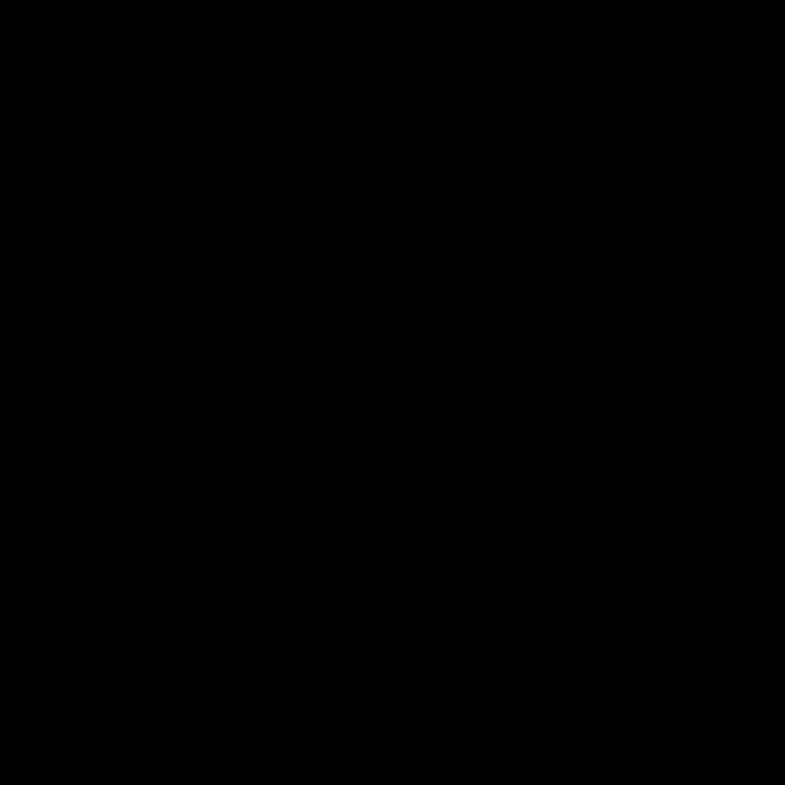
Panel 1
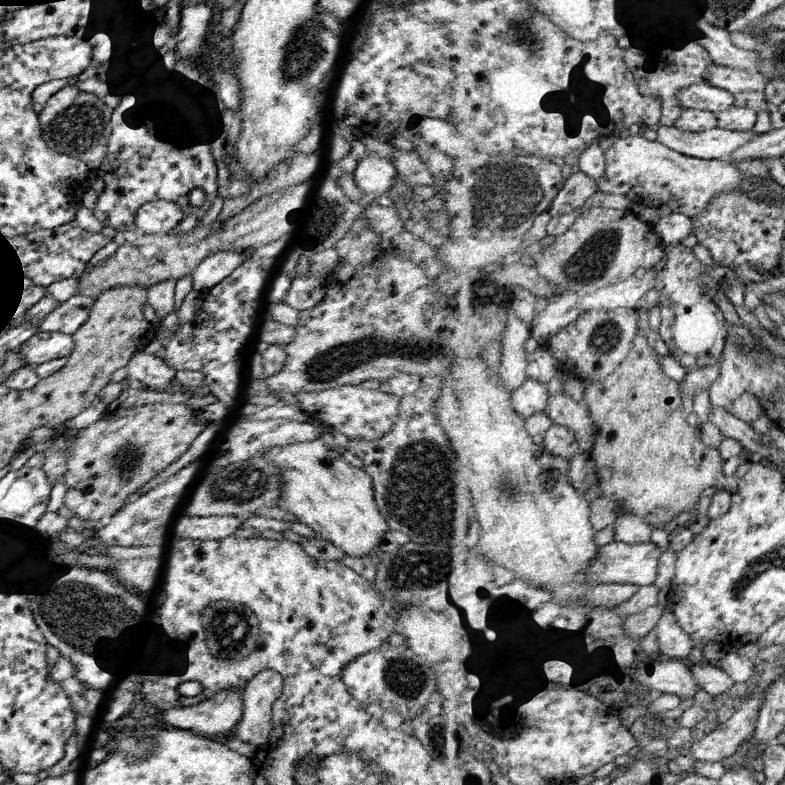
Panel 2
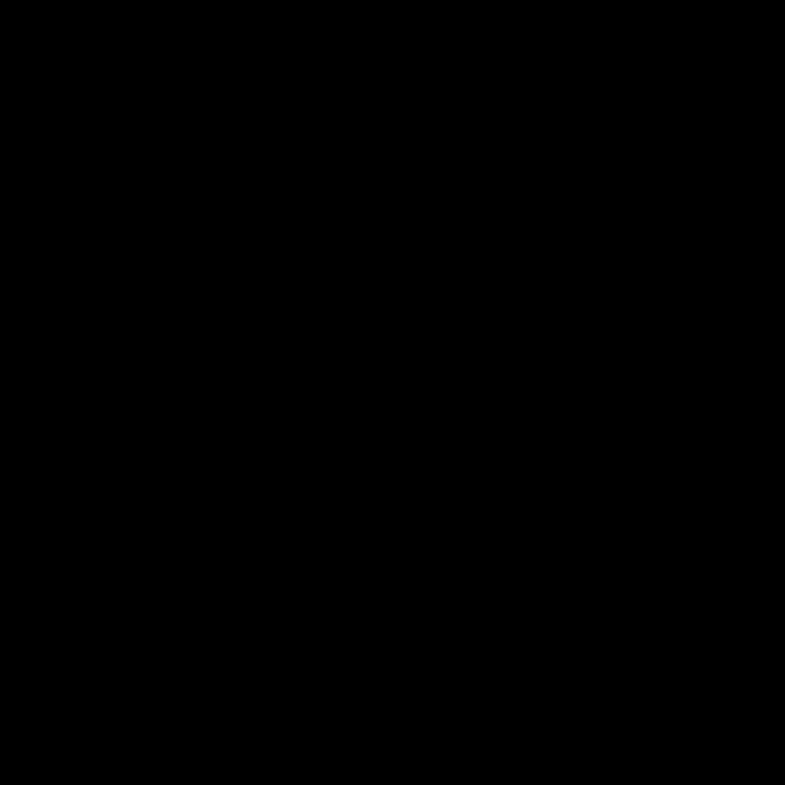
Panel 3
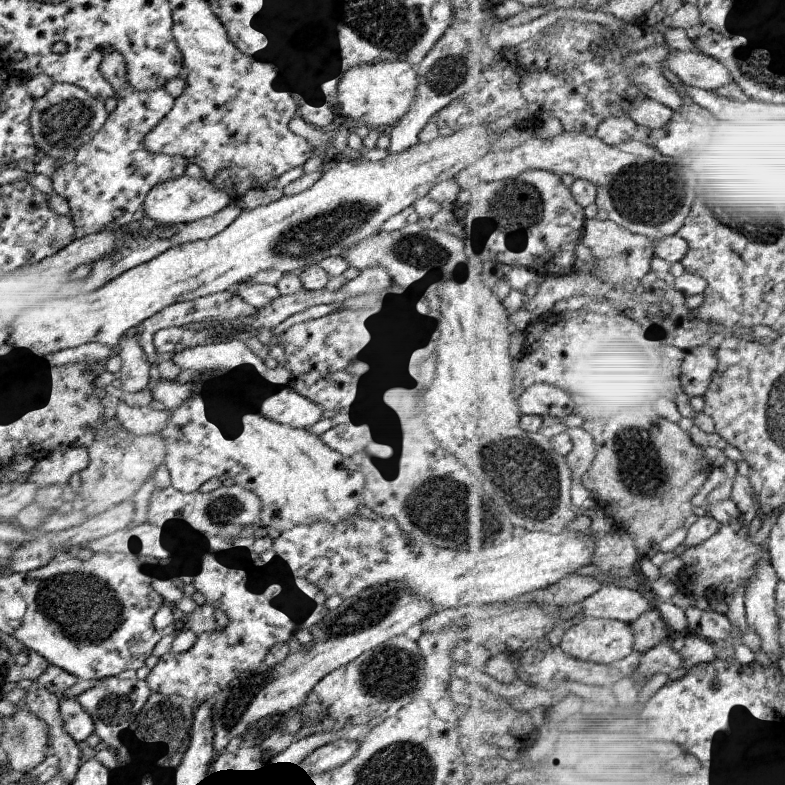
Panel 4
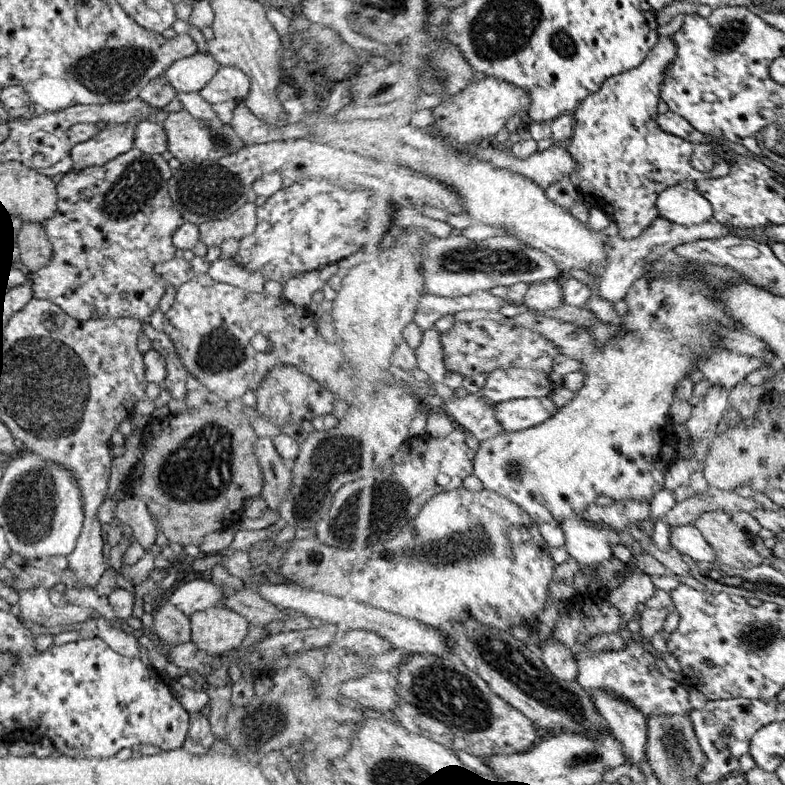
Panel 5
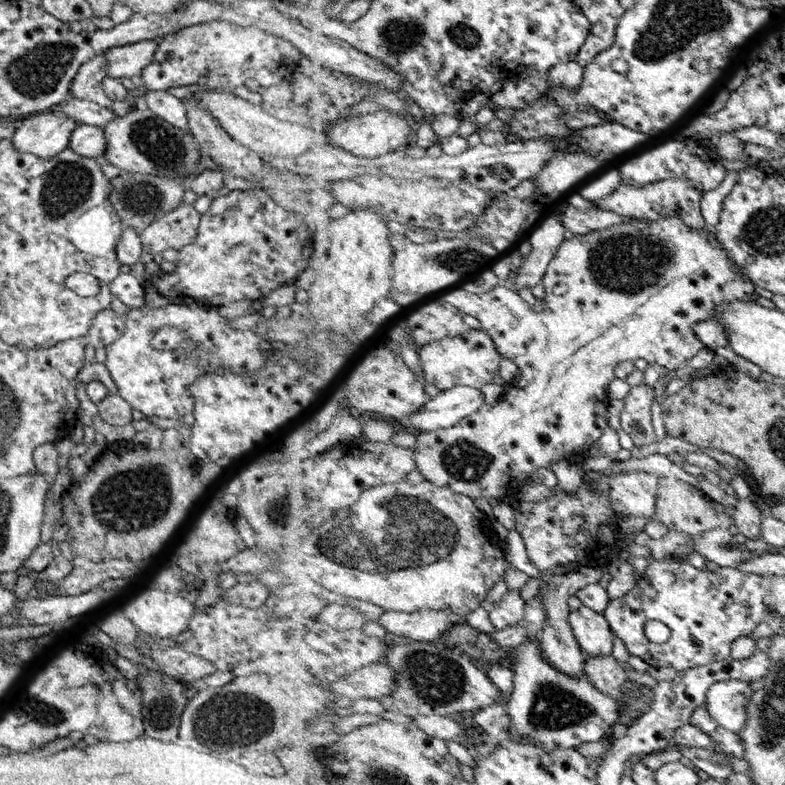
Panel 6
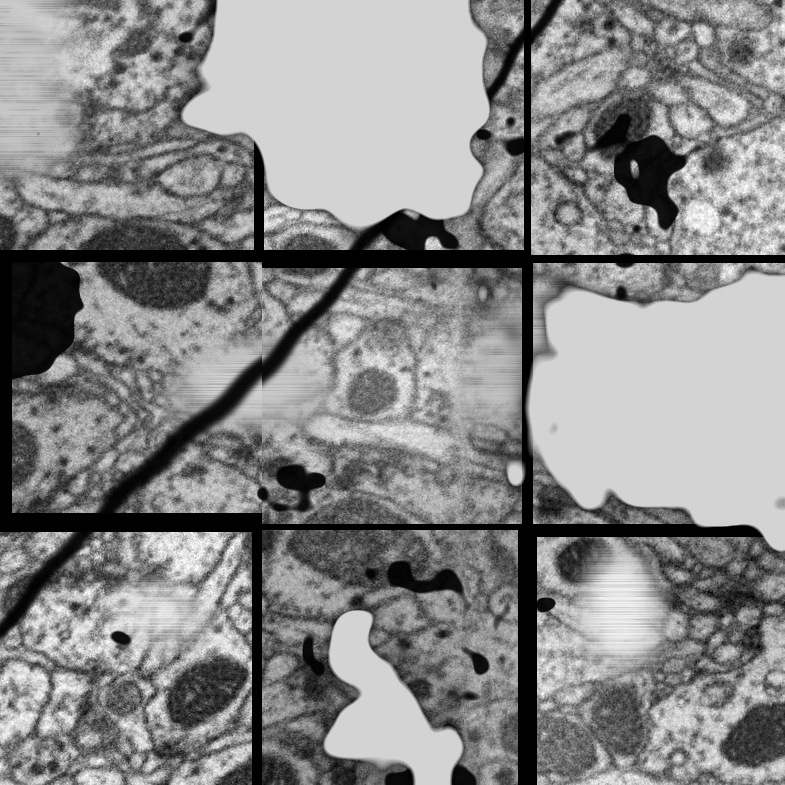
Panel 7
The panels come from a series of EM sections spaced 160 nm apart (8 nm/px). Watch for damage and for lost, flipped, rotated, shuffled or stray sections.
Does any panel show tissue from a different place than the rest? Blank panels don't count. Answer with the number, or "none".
none

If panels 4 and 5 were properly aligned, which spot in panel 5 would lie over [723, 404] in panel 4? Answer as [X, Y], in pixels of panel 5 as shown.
[128, 386]

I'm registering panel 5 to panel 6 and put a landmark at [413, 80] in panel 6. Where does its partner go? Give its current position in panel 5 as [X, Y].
[510, 74]

